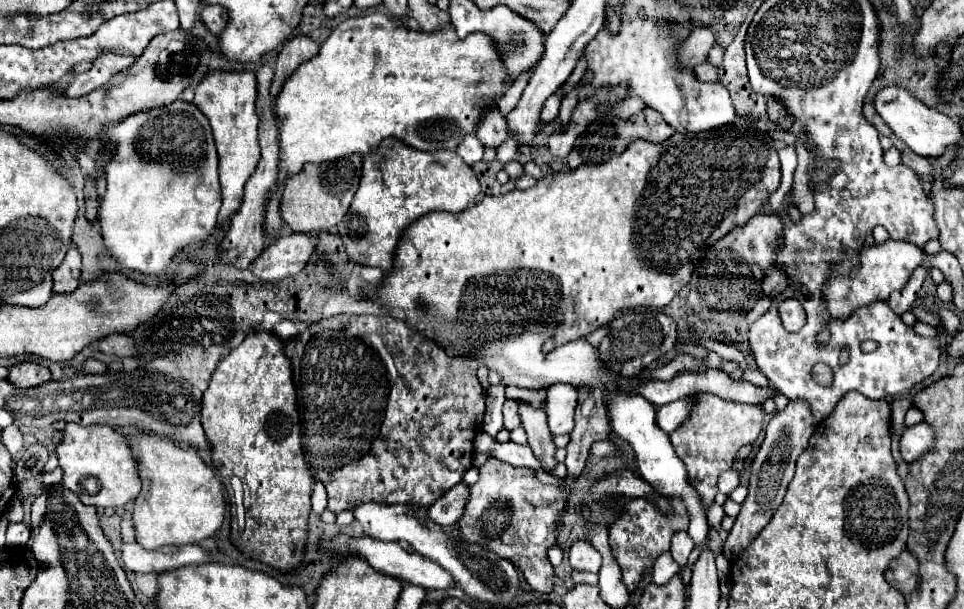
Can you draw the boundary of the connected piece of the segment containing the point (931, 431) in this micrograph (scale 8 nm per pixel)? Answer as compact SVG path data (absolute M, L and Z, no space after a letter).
M919 422L911 428L905 428L901 436L901 456L907 462L915 462L921 456L929 454L935 446L935 428L927 422Z

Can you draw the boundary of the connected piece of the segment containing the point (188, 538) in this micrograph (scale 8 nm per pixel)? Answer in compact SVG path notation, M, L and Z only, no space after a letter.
M129 436L133 452L139 458L139 476L143 482L143 490L135 500L133 524L137 530L137 542L147 550L155 550L159 546L181 546L181 544L199 544L217 534L225 520L225 498L221 490L221 480L215 476L213 468L207 466L201 456L193 448L181 448L181 444L159 438L159 436Z

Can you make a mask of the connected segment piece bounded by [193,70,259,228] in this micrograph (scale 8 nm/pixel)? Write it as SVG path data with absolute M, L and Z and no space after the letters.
M249 70L211 72L195 88L193 104L207 116L219 152L219 178L221 178L221 192L223 192L221 228L225 220L229 220L237 212L237 206L241 206L241 194L245 182L249 180L249 176L253 174L259 162L259 142L257 142L259 118L255 114L255 100L257 100L257 80L255 74Z

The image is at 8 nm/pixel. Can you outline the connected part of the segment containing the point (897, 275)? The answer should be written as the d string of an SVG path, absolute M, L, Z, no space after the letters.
M887 240L883 244L873 244L869 248L863 248L859 254L859 270L849 276L833 276L829 278L829 284L825 284L825 300L829 304L829 312L835 318L849 316L855 308L871 304L875 300L887 300L893 290L901 290L913 270L923 262L925 252L919 246L913 246L909 242L897 242Z

